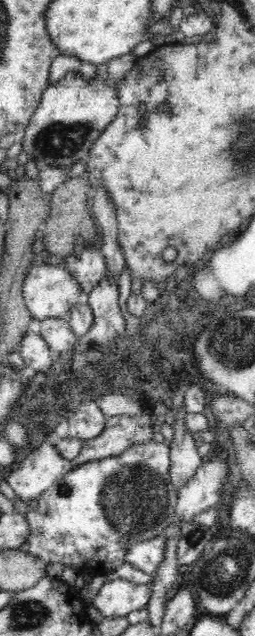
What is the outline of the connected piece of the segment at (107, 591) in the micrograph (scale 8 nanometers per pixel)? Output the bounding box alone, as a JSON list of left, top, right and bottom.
[92,578,154,616]

